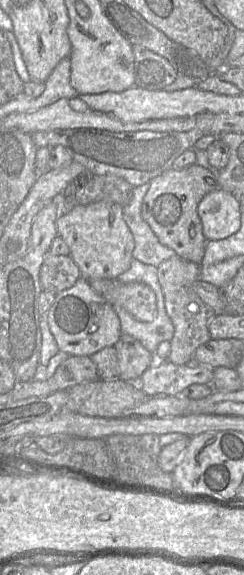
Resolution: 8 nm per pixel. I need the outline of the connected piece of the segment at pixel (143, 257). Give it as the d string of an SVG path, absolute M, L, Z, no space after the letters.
M147 183L133 188L130 202L123 207L123 218L135 243L132 253L133 259L158 267L162 262L176 256L176 253L159 242L141 216L141 206L148 187Z

